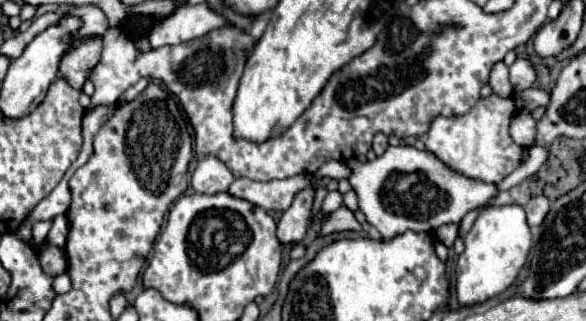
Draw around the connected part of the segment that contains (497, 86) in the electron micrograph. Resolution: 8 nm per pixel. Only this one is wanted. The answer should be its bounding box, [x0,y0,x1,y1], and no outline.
[488,61,514,97]

